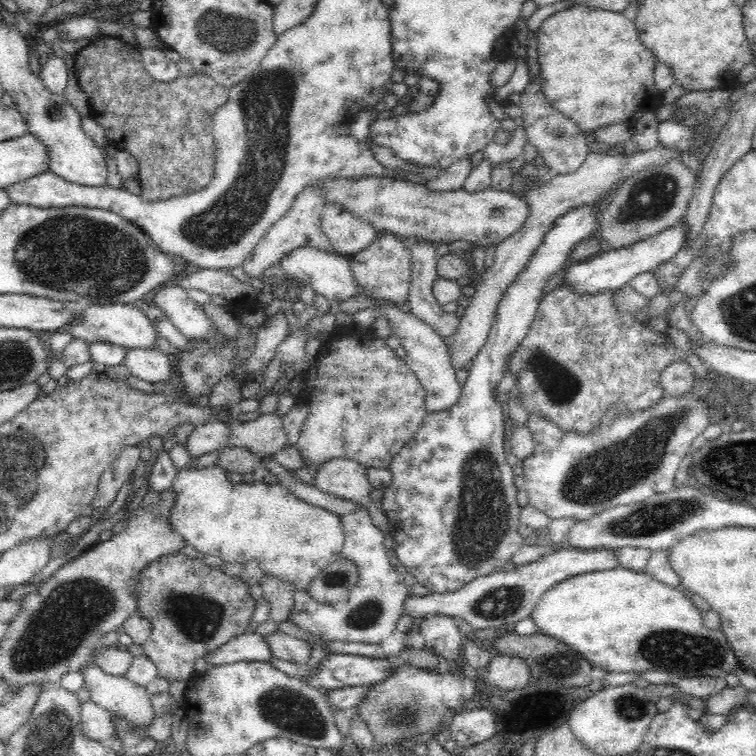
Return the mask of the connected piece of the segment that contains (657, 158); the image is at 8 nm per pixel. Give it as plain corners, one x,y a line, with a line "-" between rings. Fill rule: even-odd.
658,146
650,150
628,149
623,154
612,156
607,152
590,150
585,162
577,172
566,175
547,176
538,184
527,182
522,176
522,186
525,187
525,201
529,206
529,215
524,223
524,228
512,234
510,238
500,242
496,246
494,264
482,276
475,289
474,295
470,295
470,304
459,311
459,323
457,331
449,338
447,347
452,366
458,372
459,368
466,368
472,362
474,356
486,344
490,329
495,321
498,303
509,286
515,281
518,274
526,268
532,255
542,245
546,234
551,230
554,221
572,208
596,202
599,196
612,188
620,181
624,182
632,178
636,172
642,172
646,168
658,168
672,160
681,160
688,155
689,150
676,150

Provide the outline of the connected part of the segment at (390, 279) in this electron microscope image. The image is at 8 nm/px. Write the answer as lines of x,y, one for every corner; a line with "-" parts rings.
376,231
369,246
350,256
350,272
356,285
362,289
362,296
394,303
406,302
412,274
411,247
404,237
390,232

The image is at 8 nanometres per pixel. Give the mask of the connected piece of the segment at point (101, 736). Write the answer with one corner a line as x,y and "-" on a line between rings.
92,700
81,706
81,726
84,736
90,740
101,742
114,735
111,713

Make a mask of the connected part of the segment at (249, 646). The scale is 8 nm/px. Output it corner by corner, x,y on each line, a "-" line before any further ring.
242,633
205,656
208,667
238,662
267,662
271,651
265,637
258,633

